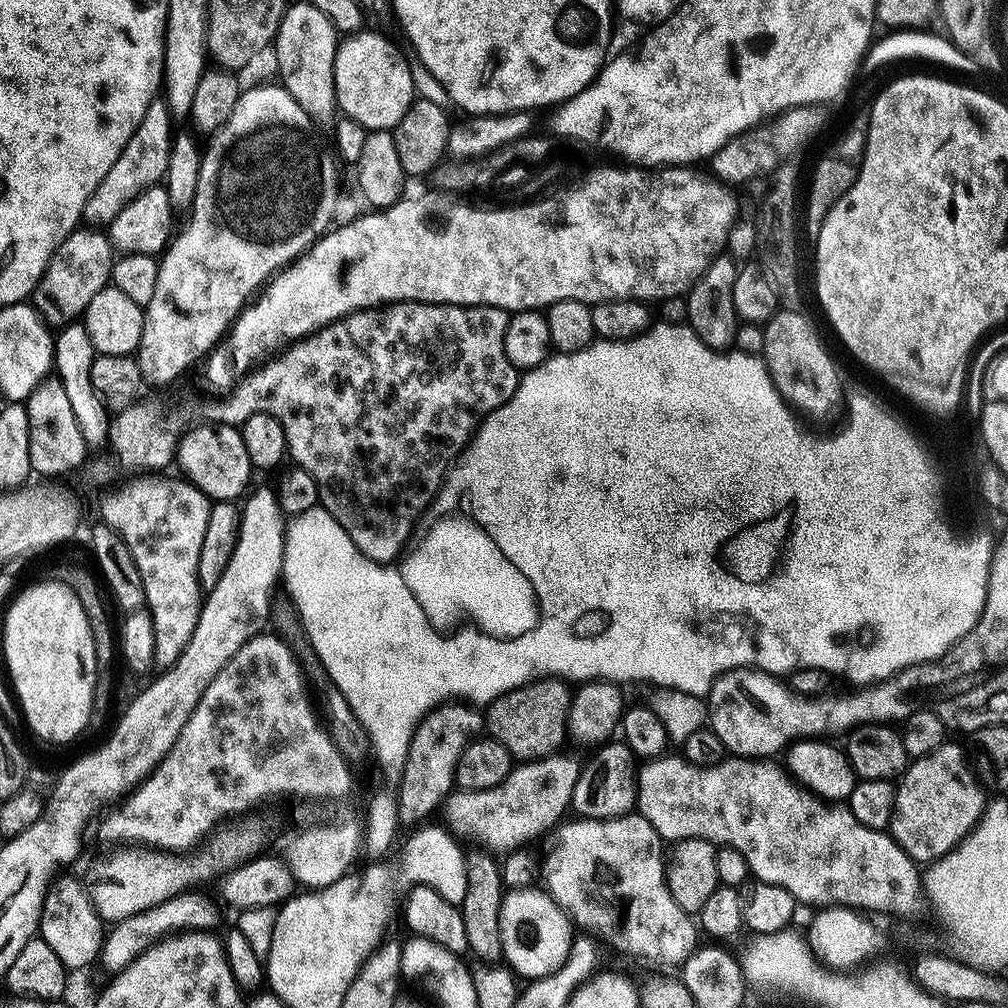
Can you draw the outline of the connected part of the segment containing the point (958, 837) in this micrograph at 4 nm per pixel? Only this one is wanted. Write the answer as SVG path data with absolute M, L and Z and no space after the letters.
M951 742L940 744L925 756L913 759L904 769L903 776L899 777L890 835L910 859L917 862L940 860L948 852L953 852L980 821L980 816L986 807L984 791L986 791L985 785L978 779L973 765L972 768L968 765L968 756L964 753L963 746Z

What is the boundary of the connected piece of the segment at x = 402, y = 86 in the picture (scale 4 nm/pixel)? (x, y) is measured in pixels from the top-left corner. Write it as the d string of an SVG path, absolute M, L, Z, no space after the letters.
M361 30L339 41L336 61L333 66L333 86L336 88L336 101L339 111L345 117L361 124L373 132L395 130L398 122L406 118L412 101L417 99L415 78L412 76L412 64L390 41L376 32Z

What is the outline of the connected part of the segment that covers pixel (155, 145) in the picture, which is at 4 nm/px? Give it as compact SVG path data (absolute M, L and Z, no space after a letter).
M157 98L150 102L146 110L146 118L142 118L126 150L122 150L118 162L110 170L108 179L100 184L99 190L92 196L90 216L94 219L104 220L104 222L112 221L130 201L138 198L145 188L157 187L165 179L170 166L174 137L172 116L168 113L168 108L170 104L167 99Z

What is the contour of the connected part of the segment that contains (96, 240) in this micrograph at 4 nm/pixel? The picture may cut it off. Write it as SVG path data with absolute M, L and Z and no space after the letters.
M87 226L77 228L64 240L64 245L53 254L44 279L34 293L35 307L45 321L72 322L83 317L94 294L109 287L114 265L112 250L114 252L114 244L107 231L99 232L98 229Z

